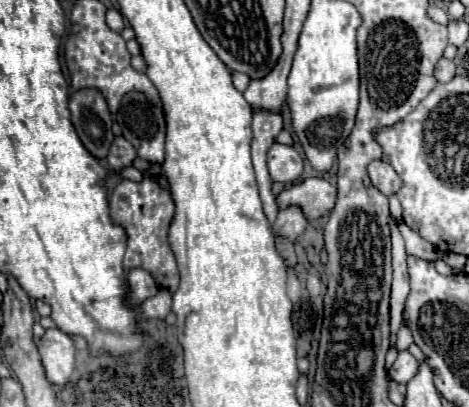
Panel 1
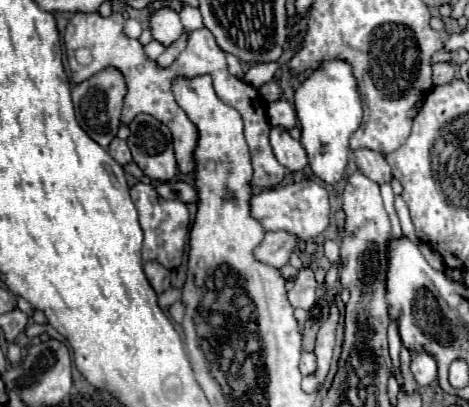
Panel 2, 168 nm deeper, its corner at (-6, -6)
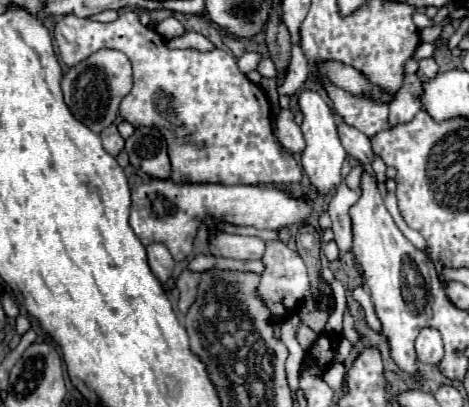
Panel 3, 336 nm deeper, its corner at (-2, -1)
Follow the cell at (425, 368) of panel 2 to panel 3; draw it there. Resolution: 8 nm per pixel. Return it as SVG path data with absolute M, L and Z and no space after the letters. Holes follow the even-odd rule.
M422 329L416 339L416 357L420 363L426 365L438 365L444 357L442 349L442 337L436 333L436 329Z

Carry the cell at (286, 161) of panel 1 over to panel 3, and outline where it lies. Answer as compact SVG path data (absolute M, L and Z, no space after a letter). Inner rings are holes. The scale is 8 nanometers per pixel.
M282 109L274 121L274 135L278 143L288 153L302 153L304 151L304 137L300 127L294 123L294 115L288 109Z

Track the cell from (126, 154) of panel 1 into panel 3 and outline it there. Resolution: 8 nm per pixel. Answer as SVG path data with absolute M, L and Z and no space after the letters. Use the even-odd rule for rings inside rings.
M110 125L108 129L104 129L104 131L100 133L100 137L102 137L104 149L106 149L112 157L118 157L118 153L124 149L124 139L120 137L116 125Z

